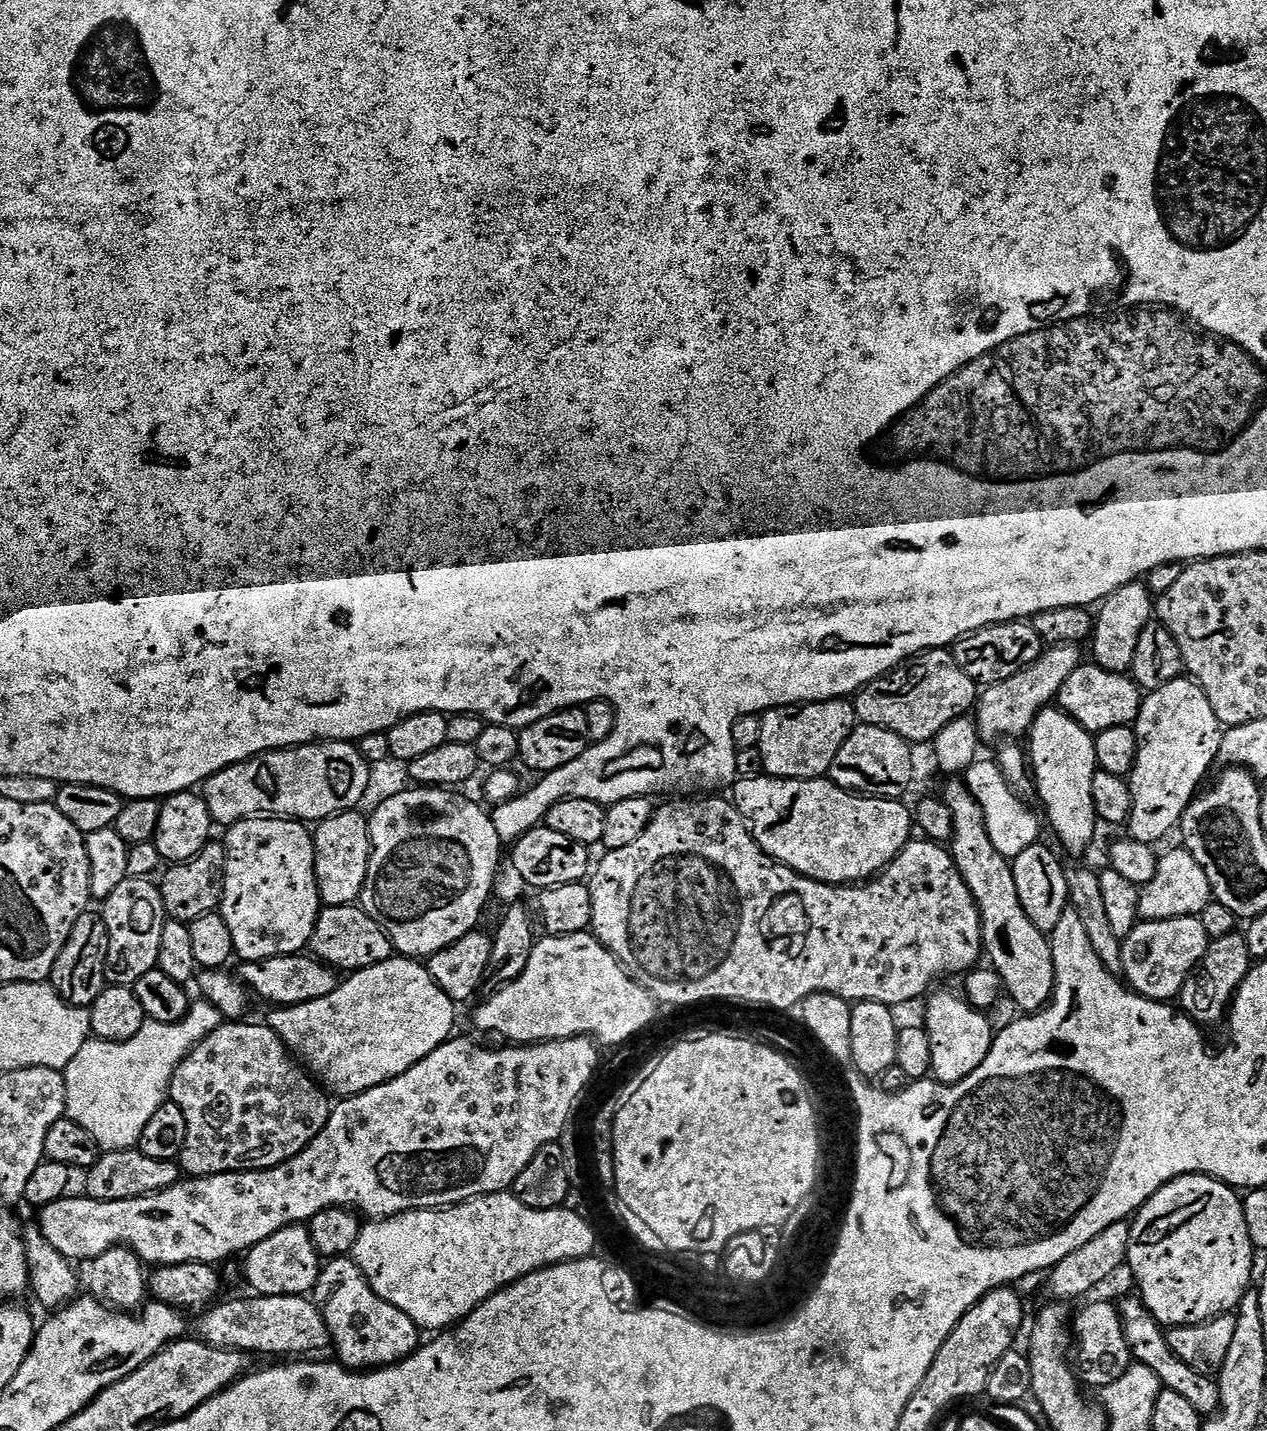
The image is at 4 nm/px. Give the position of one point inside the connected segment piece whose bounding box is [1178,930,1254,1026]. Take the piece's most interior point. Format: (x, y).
(1207, 995)

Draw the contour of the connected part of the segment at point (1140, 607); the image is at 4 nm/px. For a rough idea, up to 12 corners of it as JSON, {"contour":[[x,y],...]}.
{"contour":[[1147,583],[1114,590],[1094,616],[1091,659],[1127,673],[1154,618]]}

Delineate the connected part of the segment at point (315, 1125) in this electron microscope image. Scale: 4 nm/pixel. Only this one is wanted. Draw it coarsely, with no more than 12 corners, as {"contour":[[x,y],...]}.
{"contour":[[222,1022],[176,1066],[189,1177],[261,1172],[329,1093],[267,1023]]}

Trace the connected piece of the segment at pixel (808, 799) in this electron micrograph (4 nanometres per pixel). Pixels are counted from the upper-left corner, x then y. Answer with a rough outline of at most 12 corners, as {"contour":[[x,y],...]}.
{"contour":[[828,778],[737,779],[760,849],[823,884],[913,839],[899,799]]}

